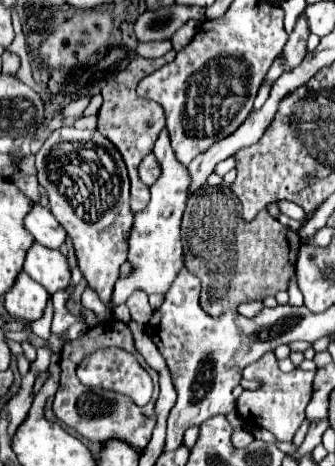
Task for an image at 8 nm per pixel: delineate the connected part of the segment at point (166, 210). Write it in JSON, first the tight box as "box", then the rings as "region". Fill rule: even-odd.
{"box":[110,130,190,308],"region":[[[162,130],[160,138],[156,140],[154,154],[158,158],[162,174],[150,186],[150,194],[152,194],[150,204],[134,218],[134,226],[130,232],[130,252],[128,252],[128,260],[134,266],[134,274],[126,280],[116,282],[114,294],[110,300],[112,308],[116,308],[118,304],[124,304],[128,296],[138,288],[146,290],[148,294],[154,294],[154,292],[166,294],[166,290],[170,290],[174,278],[178,276],[178,270],[182,270],[184,266],[182,242],[180,242],[180,220],[182,220],[182,212],[184,212],[186,198],[188,198],[186,190],[190,186],[190,176],[188,176],[186,166],[182,166],[176,160],[166,130]]]}

